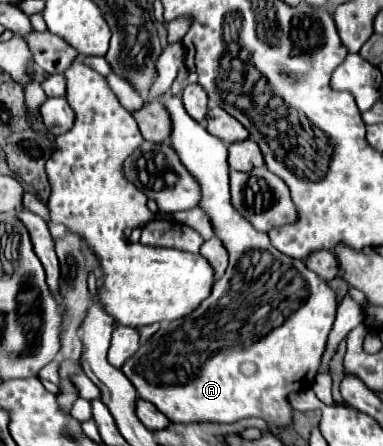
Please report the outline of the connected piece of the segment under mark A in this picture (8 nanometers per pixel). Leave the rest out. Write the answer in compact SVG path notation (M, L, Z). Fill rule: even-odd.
M181 95L167 97L163 105L171 117L169 145L177 149L177 155L181 157L185 169L189 169L189 173L193 173L193 177L197 177L197 183L201 185L201 209L211 219L217 239L225 245L229 253L229 267L225 275L213 285L211 295L193 313L167 325L161 323L161 329L149 341L145 341L133 357L123 363L121 371L133 383L133 387L137 387L137 393L145 401L151 401L173 423L235 423L247 417L259 417L277 427L283 427L291 421L287 395L291 391L309 389L313 385L315 373L319 371L327 337L335 323L338 305L336 294L325 281L317 277L317 273L309 271L303 261L279 253L269 243L267 235L261 235L249 221L241 217L241 213L237 213L237 209L233 209L229 197L229 165L225 143L209 135L205 125L189 117L181 103Z

